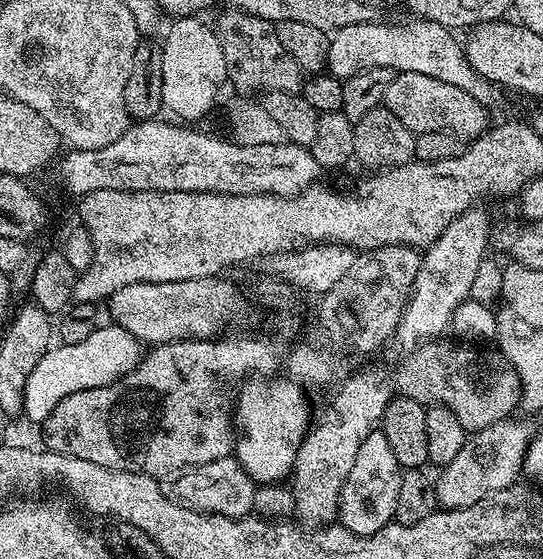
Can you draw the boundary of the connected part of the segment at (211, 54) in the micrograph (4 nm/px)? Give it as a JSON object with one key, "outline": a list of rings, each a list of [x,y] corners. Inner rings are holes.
{"outline":[[[179,16],[165,30],[167,39],[161,42],[161,96],[166,113],[176,114],[176,119],[195,124],[211,110],[219,85],[224,85],[227,69],[225,56],[221,56],[221,44],[214,29],[195,16]]]}

